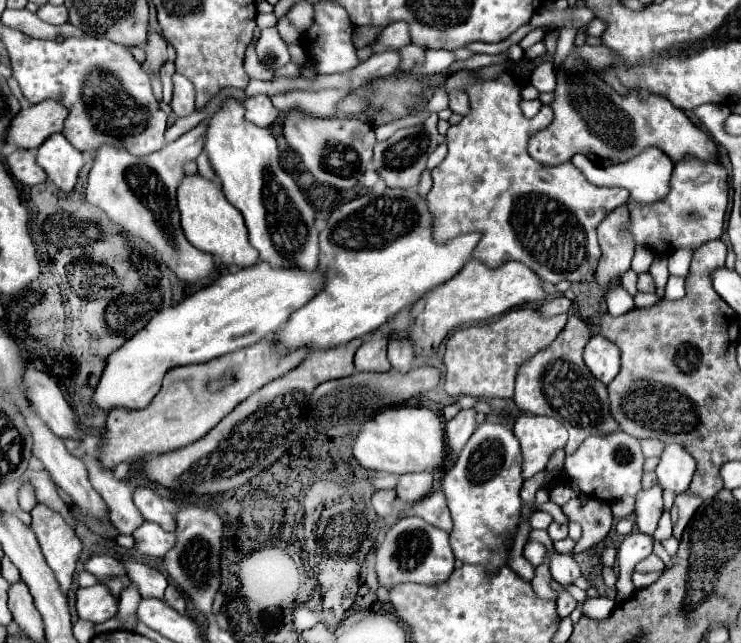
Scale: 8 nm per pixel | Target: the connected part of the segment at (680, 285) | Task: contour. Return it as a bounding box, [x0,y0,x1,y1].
[664,277,684,301]

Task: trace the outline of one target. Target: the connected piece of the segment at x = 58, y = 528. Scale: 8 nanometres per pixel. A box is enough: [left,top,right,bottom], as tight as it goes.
[32,505,82,593]

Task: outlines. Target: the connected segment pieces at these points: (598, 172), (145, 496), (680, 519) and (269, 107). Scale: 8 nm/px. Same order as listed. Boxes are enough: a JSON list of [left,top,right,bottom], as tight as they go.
[[572,147,674,203],[134,487,176,531],[670,491,702,539],[244,95,280,127]]

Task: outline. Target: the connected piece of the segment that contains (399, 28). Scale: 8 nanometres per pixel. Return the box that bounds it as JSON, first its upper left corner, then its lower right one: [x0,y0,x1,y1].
[372,21,410,53]

